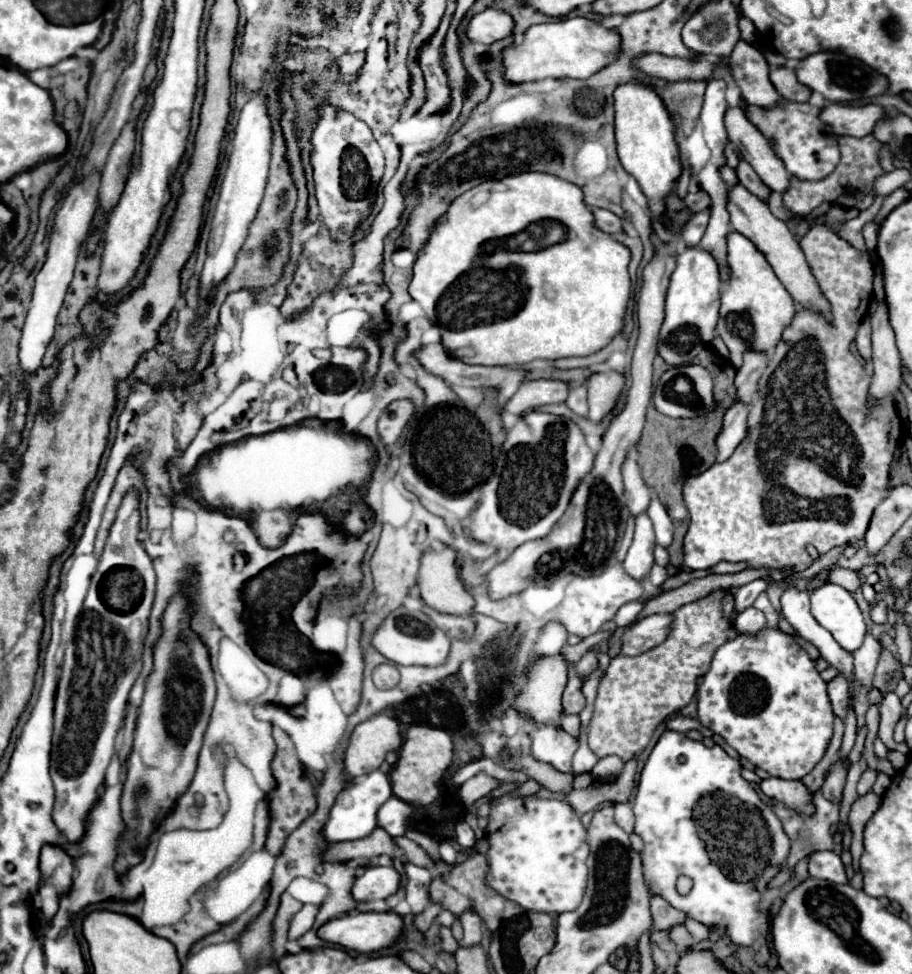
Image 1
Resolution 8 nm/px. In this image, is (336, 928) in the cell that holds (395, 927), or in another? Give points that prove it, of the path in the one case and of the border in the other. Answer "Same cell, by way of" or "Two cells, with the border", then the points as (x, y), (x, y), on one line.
Same cell, by way of (388, 927), (371, 931)

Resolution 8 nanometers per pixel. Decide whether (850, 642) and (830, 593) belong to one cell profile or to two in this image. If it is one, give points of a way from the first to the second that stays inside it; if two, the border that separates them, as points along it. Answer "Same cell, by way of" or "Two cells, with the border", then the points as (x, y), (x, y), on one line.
Same cell, by way of (844, 618)

